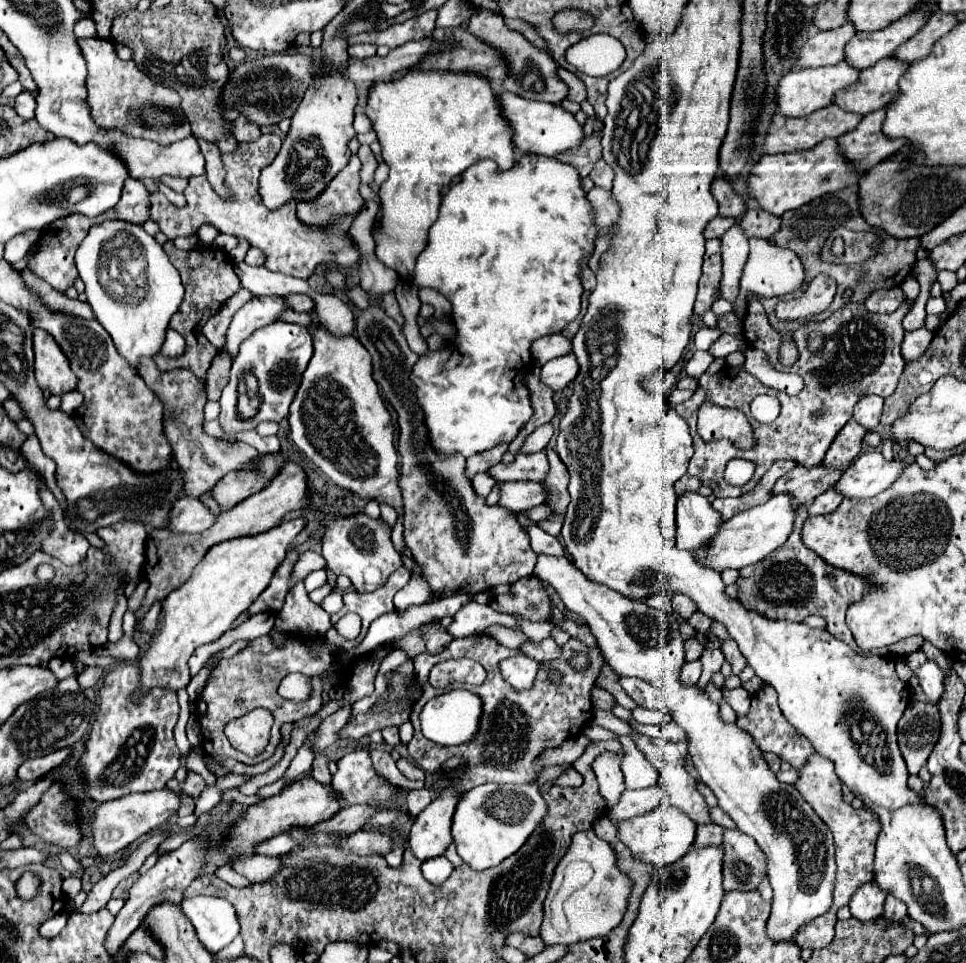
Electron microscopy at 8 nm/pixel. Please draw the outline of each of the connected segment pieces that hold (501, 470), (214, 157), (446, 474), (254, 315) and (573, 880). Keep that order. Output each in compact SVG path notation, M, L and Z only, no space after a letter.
M546 451L522 455L518 453L512 463L498 463L490 469L490 475L496 481L544 481L548 475L548 459Z
M198 141L200 143L200 149L202 149L202 155L206 159L206 177L212 185L212 189L220 195L220 197L228 197L232 195L232 191L228 191L228 187L224 185L224 179L226 179L226 169L224 169L224 163L222 163L222 153L218 149L218 145L212 145L208 141Z
M364 203L360 209L360 219L352 223L352 239L356 239L356 245L360 245L360 287L368 293L370 305L368 309L360 311L356 319L356 333L360 343L368 349L372 355L372 365L374 365L374 381L380 387L380 395L394 407L398 413L398 457L400 457L400 493L402 493L402 503L404 503L404 541L406 547L412 551L414 561L422 567L422 575L428 581L430 587L430 601L438 601L456 593L482 593L490 591L490 587L502 585L502 583L516 583L520 577L528 577L534 571L536 555L530 549L530 539L526 531L520 527L512 511L500 507L500 505L486 505L486 499L478 495L472 487L472 481L466 477L466 459L460 453L452 455L442 455L436 451L430 443L428 427L424 423L424 413L418 405L416 397L416 387L410 381L412 367L416 365L418 355L410 351L402 327L390 319L384 309L382 309L382 295L394 291L398 283L398 275L394 269L386 267L380 263L374 255L374 239L372 239L372 227L378 215L378 205L376 203Z
M254 297L252 301L248 301L242 309L236 311L230 327L228 327L228 335L226 335L226 343L224 349L234 357L240 343L244 339L248 339L248 335L252 335L256 329L278 321L280 313L288 311L288 303L284 297Z
M592 829L578 831L566 855L554 869L550 889L544 901L544 921L540 927L540 937L546 945L572 945L578 941L604 937L626 913L628 897L632 893L632 879L618 867L616 851L596 837Z

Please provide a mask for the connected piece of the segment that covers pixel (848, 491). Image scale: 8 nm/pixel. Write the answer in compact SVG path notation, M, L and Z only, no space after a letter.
M868 451L852 461L852 465L836 483L836 489L844 497L874 497L888 489L908 465L908 459L894 457L892 461L886 461L880 451Z

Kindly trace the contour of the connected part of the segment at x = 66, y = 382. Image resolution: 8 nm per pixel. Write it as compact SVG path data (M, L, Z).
M34 329L34 371L42 389L50 389L54 395L62 395L76 389L76 375L70 369L68 357L44 329Z

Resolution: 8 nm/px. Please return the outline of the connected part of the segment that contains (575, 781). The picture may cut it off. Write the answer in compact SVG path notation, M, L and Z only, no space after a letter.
M568 769L566 773L562 773L554 785L560 785L560 787L578 787L582 785L582 775L576 771L576 769Z

